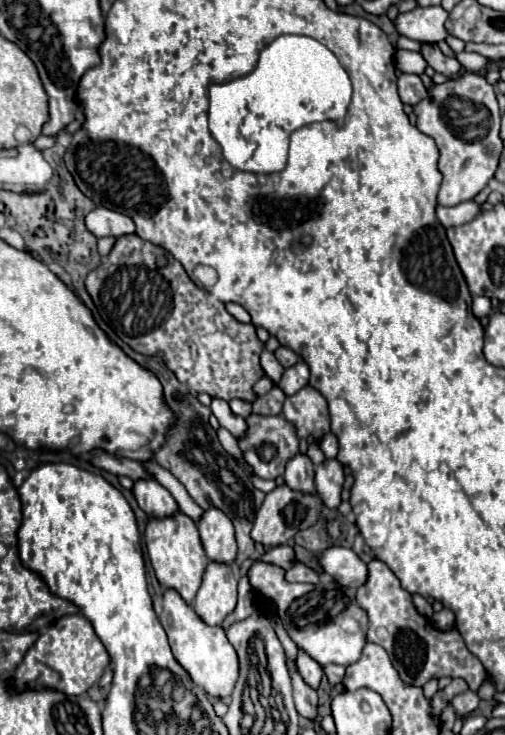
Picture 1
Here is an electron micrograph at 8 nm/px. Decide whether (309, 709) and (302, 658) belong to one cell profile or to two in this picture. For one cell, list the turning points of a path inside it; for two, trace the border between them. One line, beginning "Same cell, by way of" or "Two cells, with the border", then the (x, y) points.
Two cells, with the border (296, 659), (299, 668), (299, 673), (301, 673), (303, 679), (311, 687), (313, 687), (313, 689), (317, 690)

